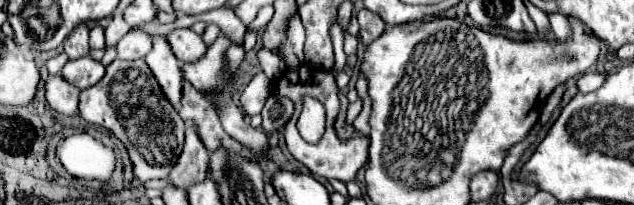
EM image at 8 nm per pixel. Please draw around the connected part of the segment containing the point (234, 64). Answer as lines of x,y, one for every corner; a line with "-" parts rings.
231,45
231,49
227,51
229,69
231,69
231,71
237,71
239,65
241,65
241,61
243,61
243,57
245,57
245,49
243,48
243,45

